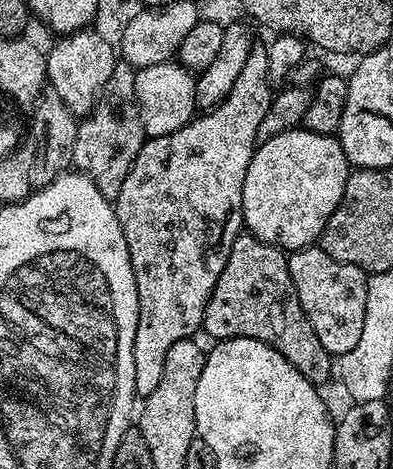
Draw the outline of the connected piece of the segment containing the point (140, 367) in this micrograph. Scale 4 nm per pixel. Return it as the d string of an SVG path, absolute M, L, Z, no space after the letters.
M255 48L247 56L247 64L243 64L243 72L239 72L239 80L235 80L235 88L231 88L228 96L213 111L202 113L194 117L192 122L187 123L179 132L171 132L167 136L149 138L141 145L139 156L135 156L135 164L123 180L123 188L119 188L119 196L115 199L117 219L123 228L123 236L127 240L127 252L131 256L131 268L135 272L135 288L139 292L139 324L135 328L135 388L134 395L143 400L155 392L159 379L163 377L163 364L167 360L167 351L171 344L179 344L179 340L193 338L196 330L202 329L205 321L205 309L209 303L211 292L227 264L227 256L231 256L231 248L235 244L237 235L242 233L243 219L243 180L247 176L247 164L251 164L251 156L257 149L257 129L263 124L263 116L267 112L269 103L273 101L274 91L271 89L269 73L267 72L267 52L264 48Z

